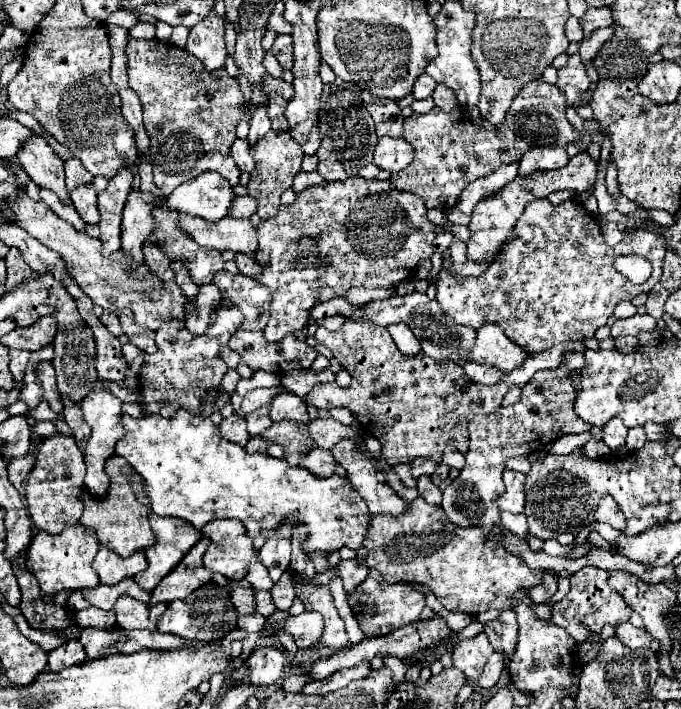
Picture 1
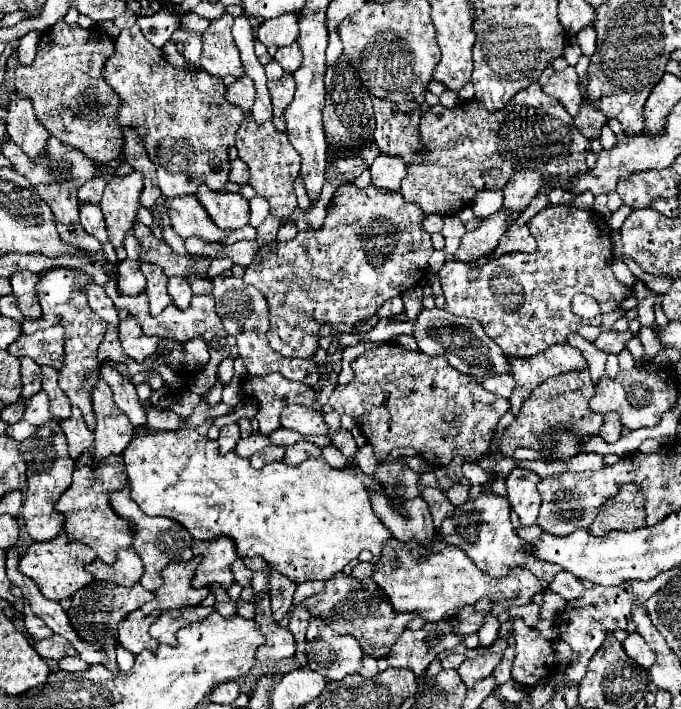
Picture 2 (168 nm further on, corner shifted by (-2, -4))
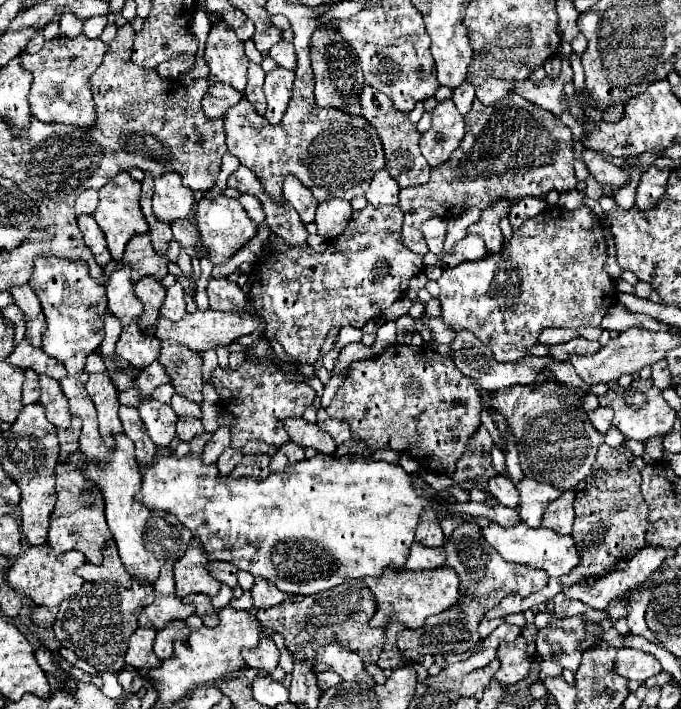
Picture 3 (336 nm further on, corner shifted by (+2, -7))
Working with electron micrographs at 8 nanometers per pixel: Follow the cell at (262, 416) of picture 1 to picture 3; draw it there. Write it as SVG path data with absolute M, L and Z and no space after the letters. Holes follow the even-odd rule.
M244 360L236 370L216 368L212 374L212 382L220 394L220 404L225 407L226 402L228 410L236 418L234 426L230 428L232 446L242 446L248 440L262 440L272 446L286 444L288 434L284 430L284 420L290 416L302 416L316 396L314 388L310 388L308 384L286 382L280 378L274 366L250 364L248 360Z

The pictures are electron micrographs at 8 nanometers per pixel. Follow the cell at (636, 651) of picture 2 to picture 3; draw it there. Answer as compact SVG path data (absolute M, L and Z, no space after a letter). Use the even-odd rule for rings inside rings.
M620 648L616 654L616 672L628 680L646 682L650 676L662 672L662 666L652 654L634 648Z

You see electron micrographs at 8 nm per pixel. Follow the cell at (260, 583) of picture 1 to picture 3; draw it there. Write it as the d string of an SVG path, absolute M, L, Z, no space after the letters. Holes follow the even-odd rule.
M214 560L212 564L210 564L210 574L216 578L216 580L220 580L222 584L228 584L230 588L236 588L238 586L238 580L236 580L236 567L227 562L218 562L218 560Z

